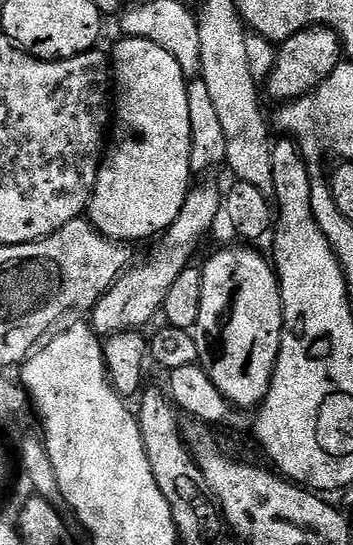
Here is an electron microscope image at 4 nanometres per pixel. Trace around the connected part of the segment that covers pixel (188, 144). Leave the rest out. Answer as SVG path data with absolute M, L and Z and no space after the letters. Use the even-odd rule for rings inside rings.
M121 38L121 43L113 51L110 51L110 70L114 76L114 119L120 122L120 131L113 130L110 135L110 150L106 158L101 162L98 181L96 182L96 194L90 204L90 222L97 231L106 239L113 241L129 241L128 239L148 239L151 235L167 232L168 228L176 222L180 216L180 210L184 208L188 195L188 182L194 179L191 167L192 129L190 119L189 80L186 78L182 65L162 49L162 45L154 45L154 41L145 39Z

